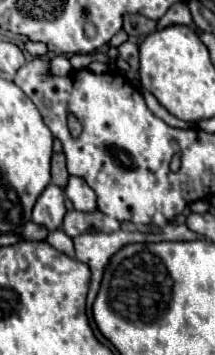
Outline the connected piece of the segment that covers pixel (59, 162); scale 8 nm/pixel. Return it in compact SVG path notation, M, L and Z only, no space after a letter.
M55 153L53 159L51 159L51 181L53 181L57 187L65 189L67 179L69 179L69 173L67 173L67 169L65 169L65 155L63 155L63 153Z

